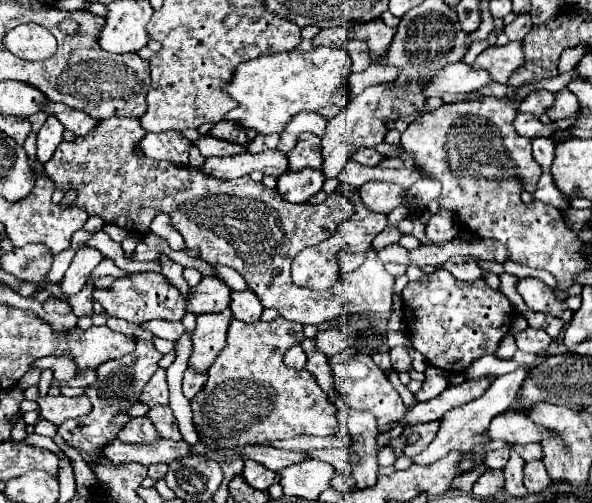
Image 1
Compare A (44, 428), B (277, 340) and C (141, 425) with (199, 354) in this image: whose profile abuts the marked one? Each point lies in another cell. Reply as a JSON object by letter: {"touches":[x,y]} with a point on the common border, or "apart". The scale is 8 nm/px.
{"A":"apart","B":{"touches":[222,347]},"C":"apart"}

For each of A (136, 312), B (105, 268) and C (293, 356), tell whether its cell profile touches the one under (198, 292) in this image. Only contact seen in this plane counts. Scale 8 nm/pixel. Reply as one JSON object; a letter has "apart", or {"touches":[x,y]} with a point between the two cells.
{"A":{"touches":[185,305]},"B":"apart","C":"apart"}

